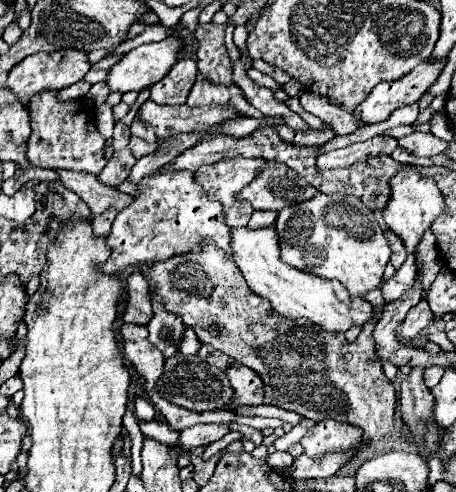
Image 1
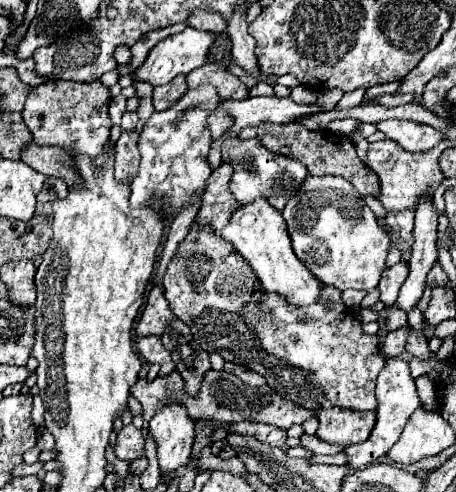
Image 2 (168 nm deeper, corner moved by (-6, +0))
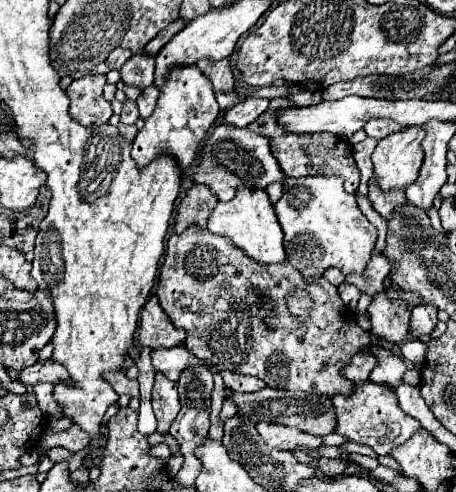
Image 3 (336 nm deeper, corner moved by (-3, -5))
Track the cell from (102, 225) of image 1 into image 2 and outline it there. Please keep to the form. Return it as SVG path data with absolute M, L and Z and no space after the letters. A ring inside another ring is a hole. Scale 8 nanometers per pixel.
M122 132L120 140L116 142L116 178L122 182L134 180L138 174L138 162L140 162L140 152L138 152L138 132Z

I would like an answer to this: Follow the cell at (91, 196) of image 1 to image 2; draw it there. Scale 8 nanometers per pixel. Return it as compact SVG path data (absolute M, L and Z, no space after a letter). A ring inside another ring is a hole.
M28 144L28 148L24 148L24 156L20 158L24 164L32 166L36 172L42 172L46 176L54 176L54 178L62 178L68 186L76 184L78 174L74 172L74 168L70 166L70 156L56 146L38 146L38 144Z

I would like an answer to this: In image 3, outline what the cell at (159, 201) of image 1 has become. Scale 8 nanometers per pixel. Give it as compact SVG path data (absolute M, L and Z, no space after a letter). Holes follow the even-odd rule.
M175 67L167 83L161 87L161 97L157 103L157 109L149 119L145 119L143 129L137 133L133 141L131 157L135 159L139 169L145 169L155 157L169 155L177 161L177 167L181 171L189 169L195 163L199 145L211 125L215 123L219 115L219 105L215 101L215 93L211 87L211 81L195 67Z

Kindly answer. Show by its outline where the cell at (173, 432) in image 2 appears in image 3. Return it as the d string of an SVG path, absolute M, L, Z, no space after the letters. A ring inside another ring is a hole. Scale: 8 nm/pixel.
M155 373L155 387L153 387L153 411L157 417L157 433L169 433L169 427L173 425L177 413L179 413L179 395L177 395L177 383L169 381L161 373Z

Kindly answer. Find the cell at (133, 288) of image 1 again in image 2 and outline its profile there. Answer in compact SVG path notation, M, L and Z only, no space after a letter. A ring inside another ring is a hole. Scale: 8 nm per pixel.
M154 286L148 294L148 302L136 326L136 334L138 336L150 336L150 334L162 336L172 320L174 320L174 314L168 308L166 298L162 296L162 286Z

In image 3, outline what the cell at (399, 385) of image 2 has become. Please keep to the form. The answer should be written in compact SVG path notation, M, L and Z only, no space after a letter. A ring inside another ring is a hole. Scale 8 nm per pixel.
M369 347L377 359L379 359L379 365L373 369L371 373L371 383L377 383L377 385L385 385L389 389L397 389L401 383L403 383L403 375L407 371L407 365L403 363L403 359L399 359L397 355L393 355L391 351L385 351L385 349L377 349L377 347Z

